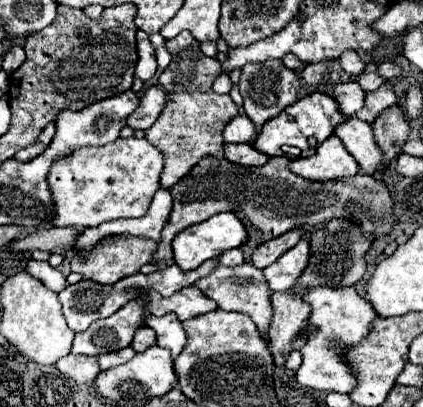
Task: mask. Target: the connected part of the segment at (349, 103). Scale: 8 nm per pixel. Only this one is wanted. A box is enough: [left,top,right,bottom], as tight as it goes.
[333,80,365,116]

